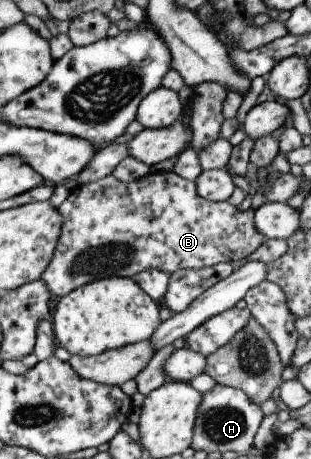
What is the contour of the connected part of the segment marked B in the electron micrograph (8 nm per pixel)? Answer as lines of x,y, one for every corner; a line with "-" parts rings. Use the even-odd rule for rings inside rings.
178,169
149,173
143,179
121,183
112,175
98,181
79,184
67,194
57,208
60,213
60,235
54,254
40,279
46,285
50,297
64,297
90,281
110,277
132,278
136,273
156,269
172,274
180,269
201,269
220,263
230,264
254,252
265,240
254,229
252,215
257,206
238,211
227,201
211,203
195,193
192,181
182,179

